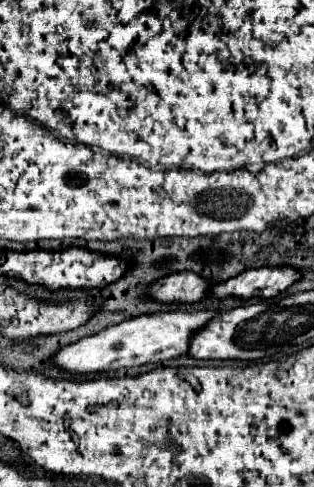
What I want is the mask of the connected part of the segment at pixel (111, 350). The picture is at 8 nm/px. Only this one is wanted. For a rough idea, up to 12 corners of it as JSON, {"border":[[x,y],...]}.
{"border":[[212,310],[142,314],[64,346],[90,374],[178,358]]}

